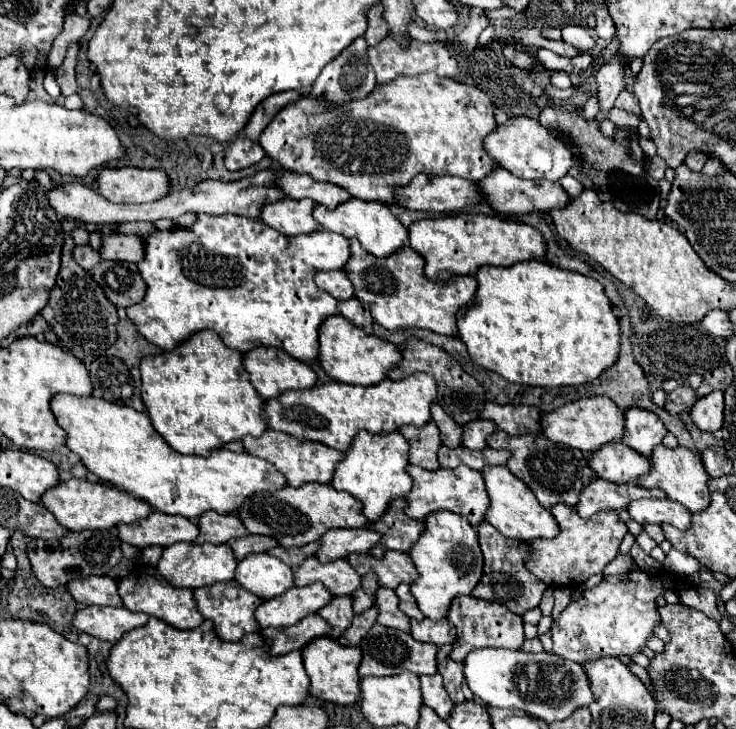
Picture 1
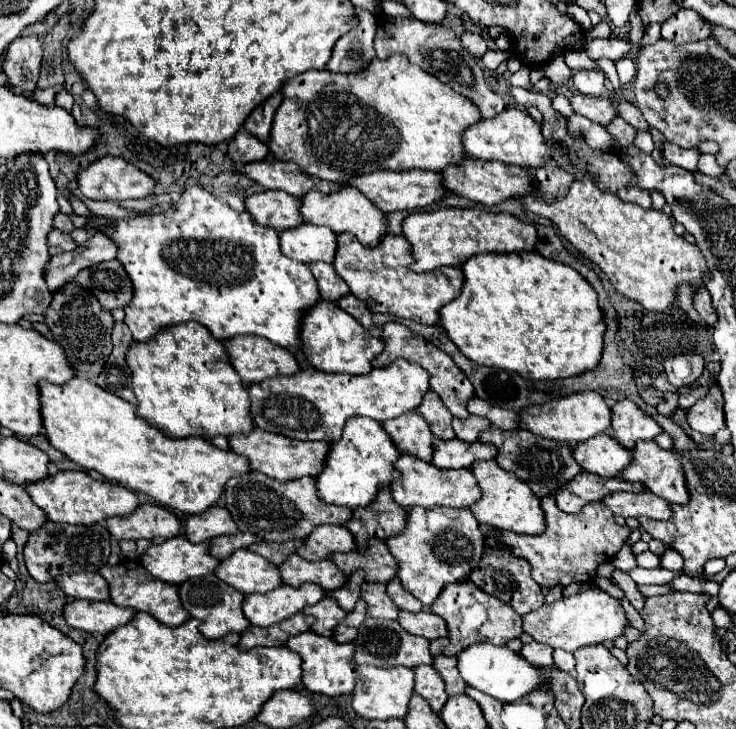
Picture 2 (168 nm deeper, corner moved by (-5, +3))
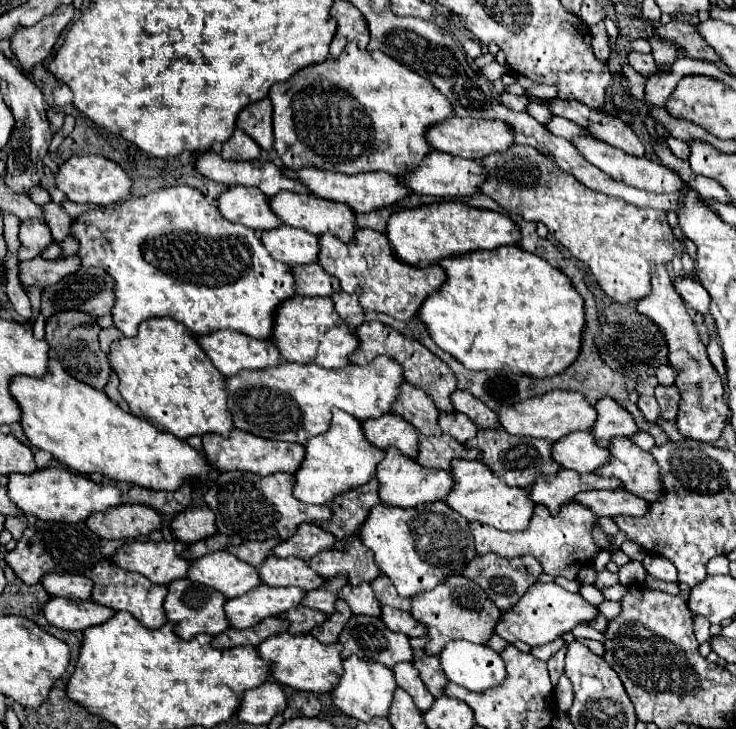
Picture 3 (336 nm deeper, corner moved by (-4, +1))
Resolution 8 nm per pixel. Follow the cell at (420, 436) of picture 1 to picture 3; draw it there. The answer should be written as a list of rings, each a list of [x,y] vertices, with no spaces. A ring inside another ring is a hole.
[[[385,414],[385,418],[363,422],[363,432],[371,444],[383,450],[395,446],[409,458],[417,458],[419,454],[419,432],[399,414]]]

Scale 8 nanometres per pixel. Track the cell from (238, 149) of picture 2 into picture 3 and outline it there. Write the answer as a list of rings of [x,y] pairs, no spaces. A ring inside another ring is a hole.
[[[235,130],[233,136],[221,146],[221,156],[225,160],[255,160],[261,154],[261,146],[253,142],[243,130]]]

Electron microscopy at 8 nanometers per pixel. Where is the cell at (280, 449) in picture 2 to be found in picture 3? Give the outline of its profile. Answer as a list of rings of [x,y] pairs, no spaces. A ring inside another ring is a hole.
[[[233,430],[233,434],[229,438],[223,438],[219,434],[205,434],[203,452],[207,454],[209,462],[213,462],[213,466],[221,472],[245,470],[245,472],[253,472],[259,476],[269,476],[269,474],[277,474],[277,472],[295,474],[305,458],[305,446],[301,446],[301,444],[275,442],[275,440],[267,440],[267,438],[261,438],[261,436],[243,432],[243,430]]]

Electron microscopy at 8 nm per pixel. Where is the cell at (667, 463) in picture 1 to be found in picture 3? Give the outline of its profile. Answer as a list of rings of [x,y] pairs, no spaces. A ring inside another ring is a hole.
[[[615,438],[609,450],[611,460],[601,466],[597,474],[619,478],[625,490],[645,498],[647,502],[657,502],[665,494],[659,464],[649,452],[641,450],[629,438]]]

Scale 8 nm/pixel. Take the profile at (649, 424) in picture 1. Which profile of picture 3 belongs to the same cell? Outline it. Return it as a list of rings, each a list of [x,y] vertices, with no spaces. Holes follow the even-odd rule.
[[[603,398],[601,402],[595,404],[597,408],[597,422],[593,426],[593,434],[597,438],[597,444],[603,448],[609,448],[611,440],[615,436],[635,436],[639,432],[637,422],[633,420],[633,416],[617,406],[617,402],[613,398]]]

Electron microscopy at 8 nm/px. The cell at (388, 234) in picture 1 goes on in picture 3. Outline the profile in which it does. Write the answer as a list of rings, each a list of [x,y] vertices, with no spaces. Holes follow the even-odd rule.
[[[285,192],[285,194],[277,194],[273,198],[269,198],[273,212],[289,226],[293,228],[301,228],[307,230],[311,234],[325,234],[331,232],[333,236],[337,236],[343,242],[355,242],[355,232],[357,232],[357,220],[355,220],[355,212],[343,204],[343,202],[331,202],[319,196],[303,196],[303,194],[293,194],[293,192]]]

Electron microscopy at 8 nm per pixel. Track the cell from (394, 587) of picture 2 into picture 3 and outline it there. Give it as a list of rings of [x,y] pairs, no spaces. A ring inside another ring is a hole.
[[[381,574],[379,578],[375,578],[371,582],[371,588],[377,596],[377,600],[381,604],[387,604],[387,606],[393,606],[393,608],[399,608],[399,610],[405,610],[409,612],[411,610],[411,600],[409,598],[401,598],[393,586],[393,582],[389,578],[385,578],[385,574]]]

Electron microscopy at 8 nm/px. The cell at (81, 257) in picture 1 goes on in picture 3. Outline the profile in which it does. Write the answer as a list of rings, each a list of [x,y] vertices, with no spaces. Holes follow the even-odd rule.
[[[33,218],[33,220],[23,220],[19,230],[19,240],[21,240],[19,260],[31,260],[37,254],[45,252],[45,248],[53,242],[53,236],[45,220]]]

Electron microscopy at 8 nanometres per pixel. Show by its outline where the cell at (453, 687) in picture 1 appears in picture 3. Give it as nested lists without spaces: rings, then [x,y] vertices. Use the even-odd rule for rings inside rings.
[[[413,638],[411,640],[411,648],[415,652],[413,666],[419,670],[419,676],[425,682],[425,686],[429,688],[429,692],[435,698],[441,698],[443,690],[445,690],[445,684],[449,680],[445,678],[445,674],[441,670],[439,656],[427,656],[425,654],[425,644],[427,644],[427,638]]]

